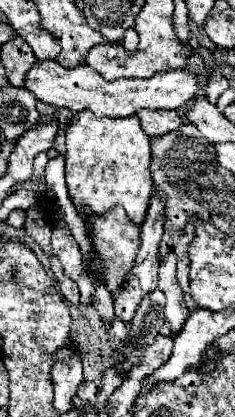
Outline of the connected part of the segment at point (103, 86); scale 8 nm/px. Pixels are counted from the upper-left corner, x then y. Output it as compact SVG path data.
M37 61L25 75L25 89L29 89L35 99L65 107L71 113L79 113L83 109L93 111L97 117L129 117L135 115L139 109L179 109L193 99L195 89L201 75L193 75L191 71L163 71L147 79L115 79L105 81L93 67L77 65L77 67L63 67L57 61Z

